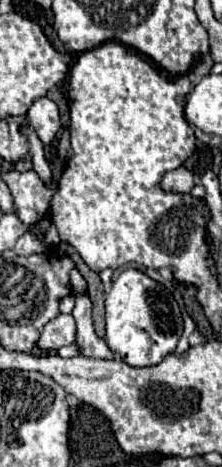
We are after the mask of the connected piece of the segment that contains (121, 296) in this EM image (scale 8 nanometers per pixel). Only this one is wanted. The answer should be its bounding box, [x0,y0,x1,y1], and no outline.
[105,269,183,367]

